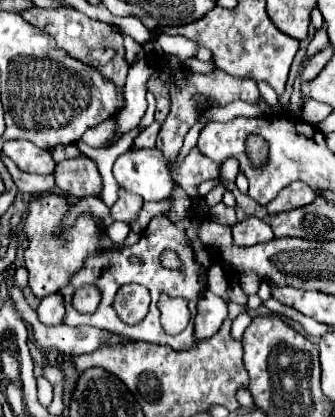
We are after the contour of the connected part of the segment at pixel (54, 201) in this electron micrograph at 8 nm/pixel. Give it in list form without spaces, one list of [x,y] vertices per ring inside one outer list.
[[[44,194],[28,202],[26,218],[22,224],[22,234],[28,238],[24,262],[30,274],[28,286],[38,298],[64,288],[72,280],[72,274],[84,266],[86,258],[100,252],[100,224],[92,216],[80,216],[72,226],[62,226],[62,220],[72,206],[74,204],[60,194]]]

